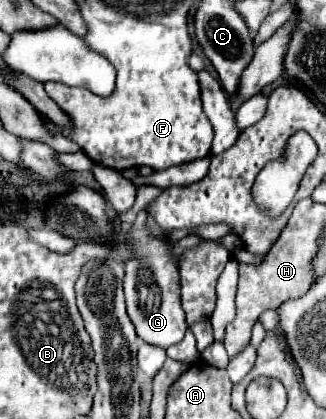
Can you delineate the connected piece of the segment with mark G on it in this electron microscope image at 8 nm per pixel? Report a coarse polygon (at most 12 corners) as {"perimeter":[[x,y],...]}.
{"perimeter":[[140,211],[126,307],[136,335],[168,349],[186,331],[168,245]]}

